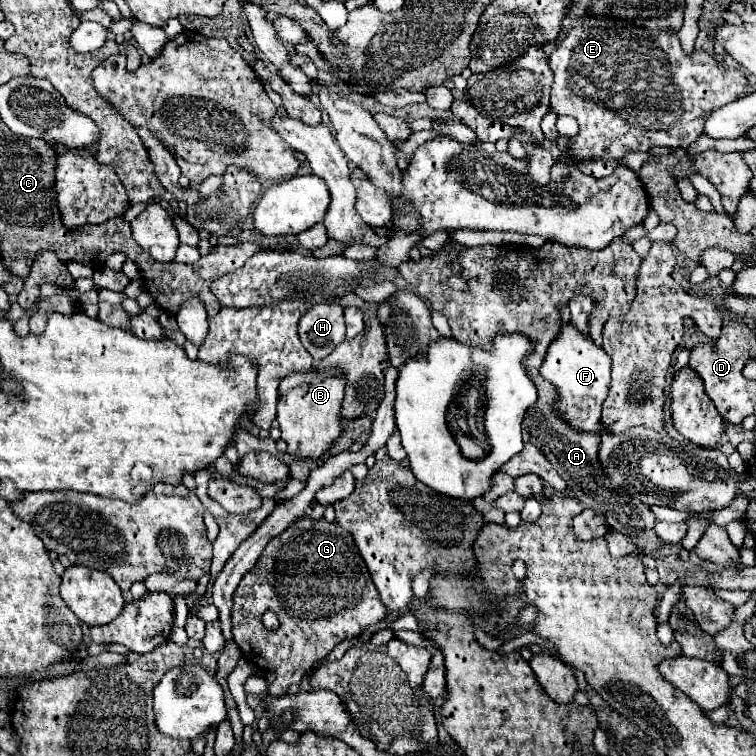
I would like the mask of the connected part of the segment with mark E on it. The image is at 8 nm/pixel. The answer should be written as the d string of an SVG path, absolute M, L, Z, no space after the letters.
M585 14L585 16L577 16L577 22L575 22L575 28L571 28L563 40L557 42L555 50L551 52L549 56L549 66L555 74L555 82L553 82L553 90L551 90L551 100L549 100L549 106L553 110L553 114L557 116L573 116L577 122L579 122L579 136L575 138L565 138L565 136L559 136L557 140L557 148L567 152L573 160L619 160L623 158L627 152L649 152L651 148L655 146L671 146L671 148L687 148L689 144L693 144L697 140L697 136L701 134L703 130L703 122L707 118L707 114L713 112L713 108L721 108L737 98L743 98L747 94L747 78L743 72L739 70L729 70L721 64L721 60L717 56L713 56L711 52L705 52L705 50L693 50L693 54L687 54L683 52L681 48L681 42L679 42L679 36L677 32L667 32L667 30L659 30L659 32L653 32L653 30L647 30L643 26L635 26L635 24L627 24L627 22L621 22L617 18L609 18L609 16L603 16L603 14Z

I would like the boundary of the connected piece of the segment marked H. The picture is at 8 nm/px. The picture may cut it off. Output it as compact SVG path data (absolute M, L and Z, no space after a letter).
M335 304L311 306L301 316L297 332L301 336L301 344L313 356L313 360L321 362L345 338L343 308Z

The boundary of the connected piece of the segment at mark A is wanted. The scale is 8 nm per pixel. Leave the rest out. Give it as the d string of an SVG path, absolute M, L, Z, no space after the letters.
M527 370L527 376L537 386L539 398L533 406L529 406L529 410L525 414L523 442L531 442L549 458L549 462L555 466L559 476L567 482L569 494L573 498L577 498L583 504L583 508L591 508L591 510L603 514L607 524L613 530L627 534L643 554L653 556L661 546L661 540L653 532L655 514L641 500L625 494L625 490L621 490L621 486L613 486L609 474L605 474L605 470L597 458L599 446L601 446L601 436L599 434L581 434L581 430L573 430L571 426L565 426L565 422L561 422L561 416L557 414L557 410L553 410L553 402L557 402L557 390L553 390L551 382L545 382L545 378L541 378L541 374L533 372L533 370Z

